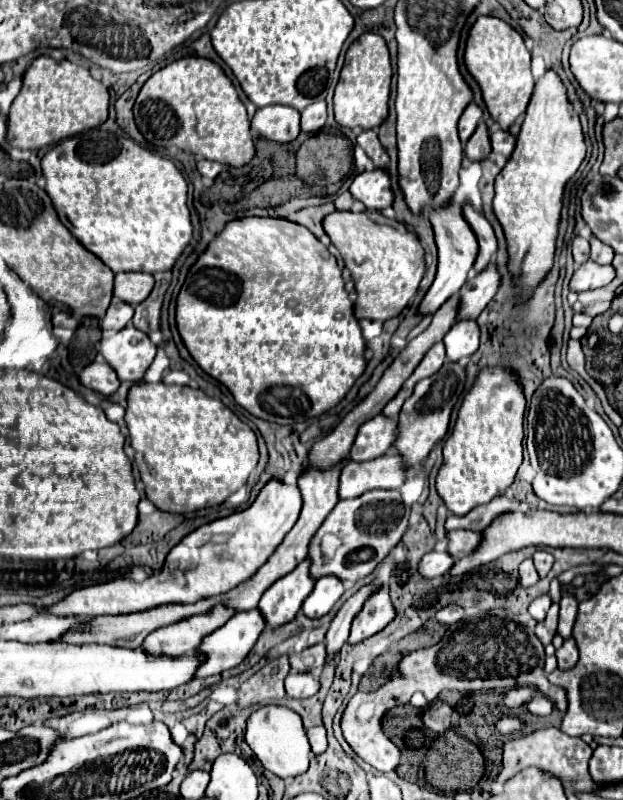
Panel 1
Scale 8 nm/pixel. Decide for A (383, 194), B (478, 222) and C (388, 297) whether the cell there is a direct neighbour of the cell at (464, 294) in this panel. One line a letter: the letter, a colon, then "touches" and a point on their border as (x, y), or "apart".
A: apart
B: touches (483, 271)
C: apart

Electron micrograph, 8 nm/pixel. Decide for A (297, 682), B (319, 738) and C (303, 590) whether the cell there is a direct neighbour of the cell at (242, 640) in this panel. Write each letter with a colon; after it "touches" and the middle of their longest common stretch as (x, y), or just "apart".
A: apart
B: apart
C: touches (262, 616)

